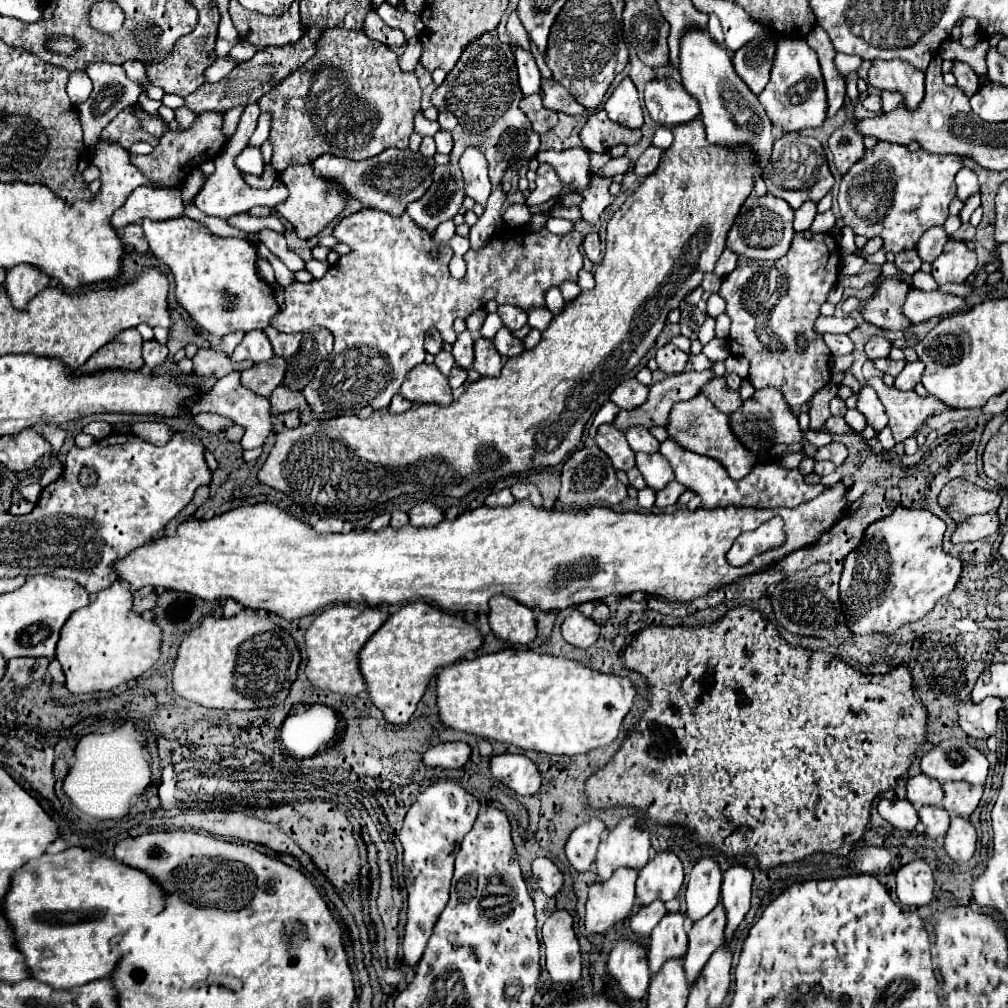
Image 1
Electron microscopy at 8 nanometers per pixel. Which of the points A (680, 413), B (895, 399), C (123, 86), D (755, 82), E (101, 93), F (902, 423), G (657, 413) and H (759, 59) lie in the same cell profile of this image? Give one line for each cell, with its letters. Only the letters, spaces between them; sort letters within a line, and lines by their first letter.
A
B F
C E
D H
G

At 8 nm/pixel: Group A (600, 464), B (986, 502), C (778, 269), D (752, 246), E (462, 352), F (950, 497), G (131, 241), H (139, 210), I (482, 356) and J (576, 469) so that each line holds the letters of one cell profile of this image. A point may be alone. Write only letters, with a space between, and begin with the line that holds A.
A J
B F
C
D
E
G
H
I

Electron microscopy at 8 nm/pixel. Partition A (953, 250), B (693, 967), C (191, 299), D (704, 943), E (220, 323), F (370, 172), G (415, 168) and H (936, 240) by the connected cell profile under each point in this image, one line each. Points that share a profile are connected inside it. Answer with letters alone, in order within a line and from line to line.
A
B D
C E
F G
H

